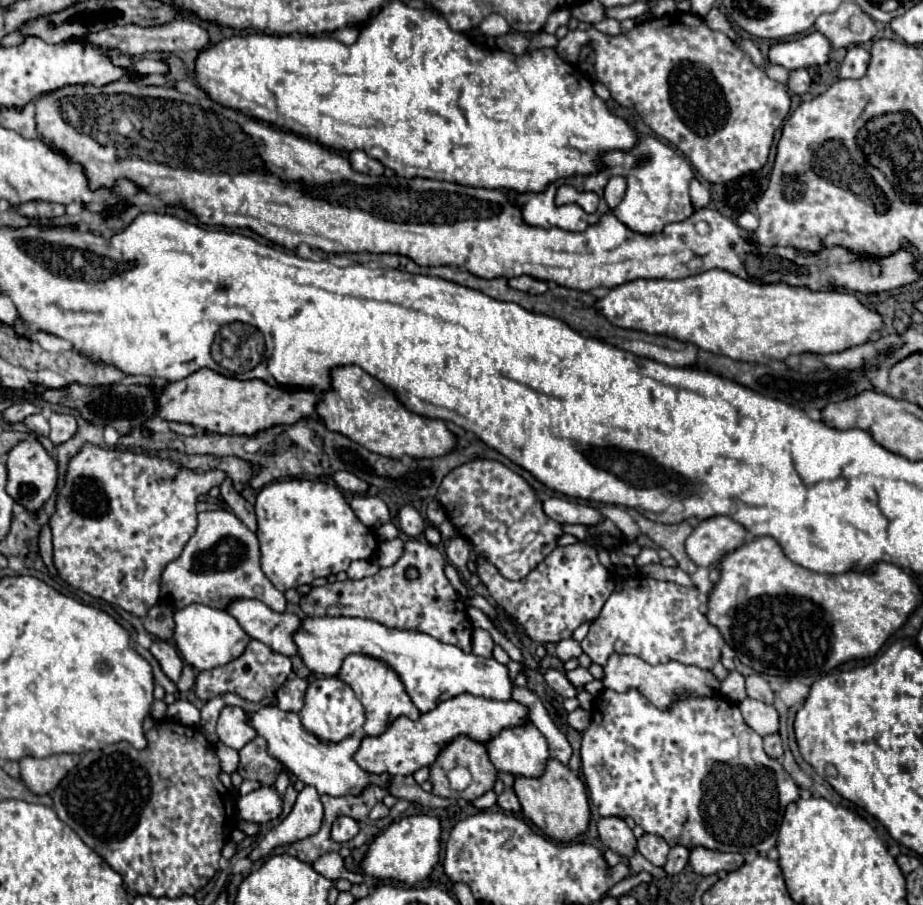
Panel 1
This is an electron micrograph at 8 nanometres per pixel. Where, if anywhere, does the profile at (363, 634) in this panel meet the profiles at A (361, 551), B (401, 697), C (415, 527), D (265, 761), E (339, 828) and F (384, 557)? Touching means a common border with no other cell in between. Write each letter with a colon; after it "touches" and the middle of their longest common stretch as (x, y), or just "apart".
A: apart
B: touches (390, 668)
C: apart
D: apart
E: apart
F: apart

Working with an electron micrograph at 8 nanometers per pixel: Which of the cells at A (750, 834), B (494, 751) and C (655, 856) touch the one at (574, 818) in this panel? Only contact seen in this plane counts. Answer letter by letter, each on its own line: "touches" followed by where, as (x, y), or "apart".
A: touches (585, 788)
B: touches (537, 776)
C: apart

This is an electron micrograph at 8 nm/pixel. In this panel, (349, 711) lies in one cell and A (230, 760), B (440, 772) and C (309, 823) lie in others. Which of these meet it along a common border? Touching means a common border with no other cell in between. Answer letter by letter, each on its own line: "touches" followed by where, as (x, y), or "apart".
A: apart
B: apart
C: apart

